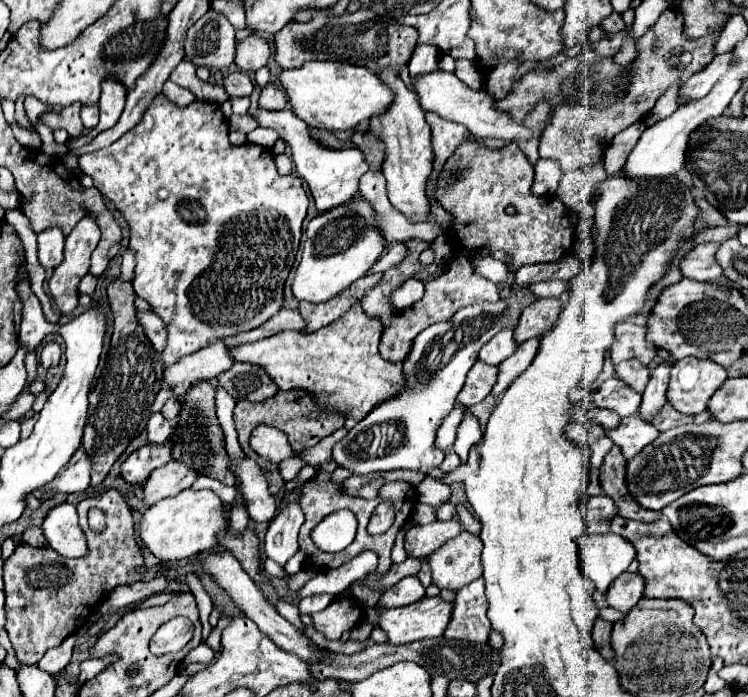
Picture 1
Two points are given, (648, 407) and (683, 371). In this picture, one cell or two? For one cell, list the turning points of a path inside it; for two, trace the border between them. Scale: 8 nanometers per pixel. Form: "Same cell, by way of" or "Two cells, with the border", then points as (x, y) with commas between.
Two cells, with the border (667, 403), (667, 400), (665, 399), (665, 393), (668, 389), (669, 379), (671, 376), (671, 369), (673, 368), (675, 361)

